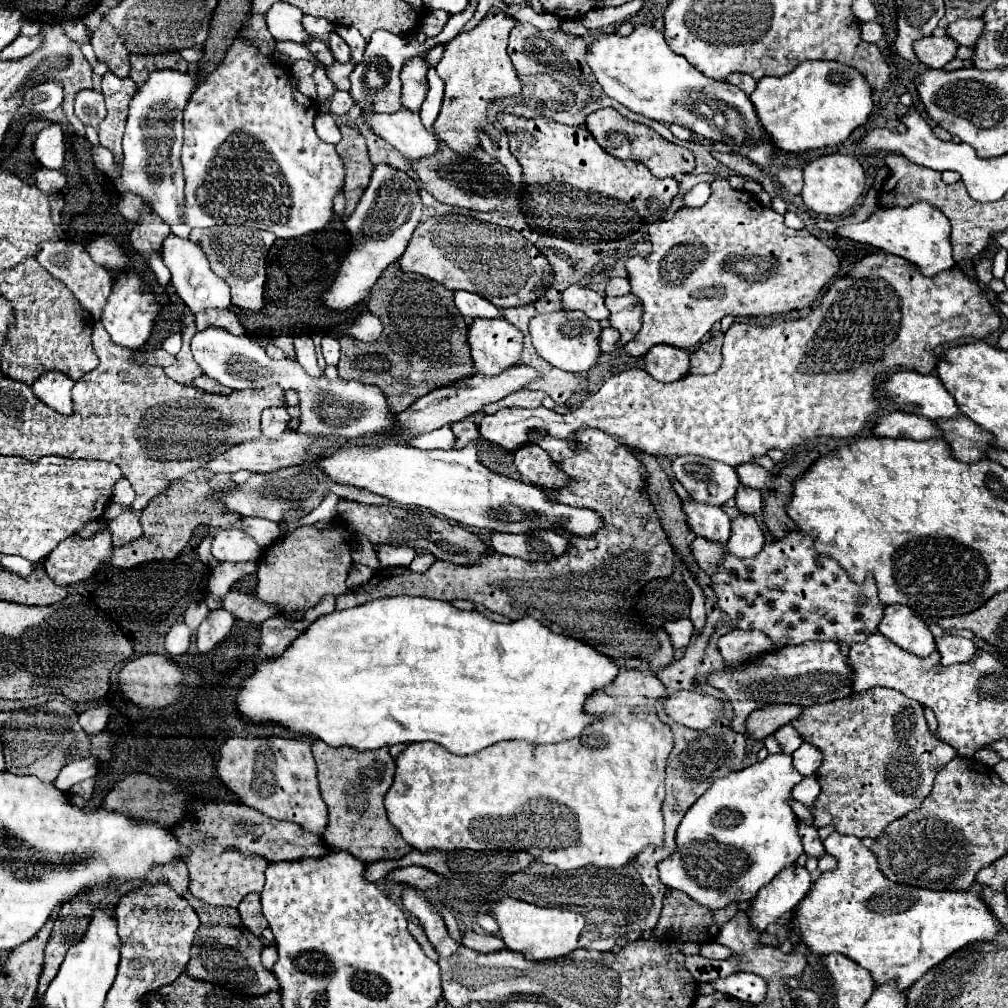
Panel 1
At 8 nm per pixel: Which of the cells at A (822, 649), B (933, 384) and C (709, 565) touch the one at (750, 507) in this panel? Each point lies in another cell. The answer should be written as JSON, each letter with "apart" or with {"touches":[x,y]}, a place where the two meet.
{"A":"apart","B":"apart","C":"apart"}

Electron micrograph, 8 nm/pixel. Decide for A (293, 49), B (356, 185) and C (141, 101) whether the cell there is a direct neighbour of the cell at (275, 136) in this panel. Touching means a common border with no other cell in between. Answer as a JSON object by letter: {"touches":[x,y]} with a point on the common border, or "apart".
{"A":{"touches":[279,60]},"B":{"touches":[344,166]},"C":{"touches":[180,155]}}

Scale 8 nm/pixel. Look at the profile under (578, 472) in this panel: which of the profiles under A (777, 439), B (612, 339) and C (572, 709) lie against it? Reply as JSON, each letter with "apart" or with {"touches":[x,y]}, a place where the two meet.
{"A":{"touches":[597,429]},"B":"apart","C":{"touches":[566,635]}}

